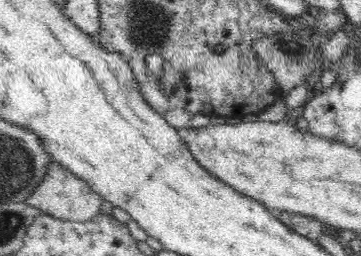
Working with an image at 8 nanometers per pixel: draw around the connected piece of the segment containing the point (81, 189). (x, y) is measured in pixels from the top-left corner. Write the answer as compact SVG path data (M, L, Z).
M55 161L47 167L47 173L45 173L41 185L37 188L32 197L26 200L27 204L41 210L41 213L45 215L60 220L81 223L91 221L93 217L99 215L104 201L97 193L90 189L87 182L73 175L71 171Z

